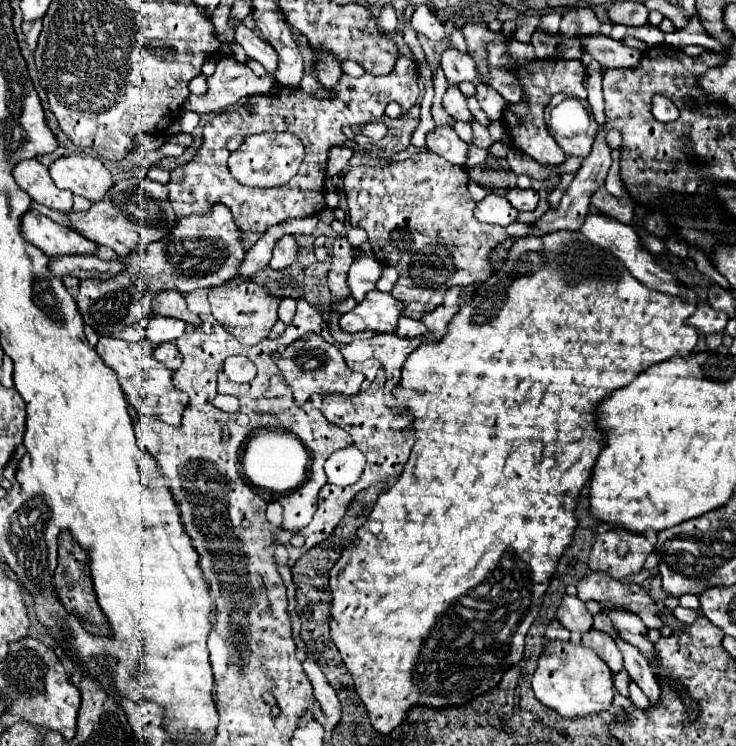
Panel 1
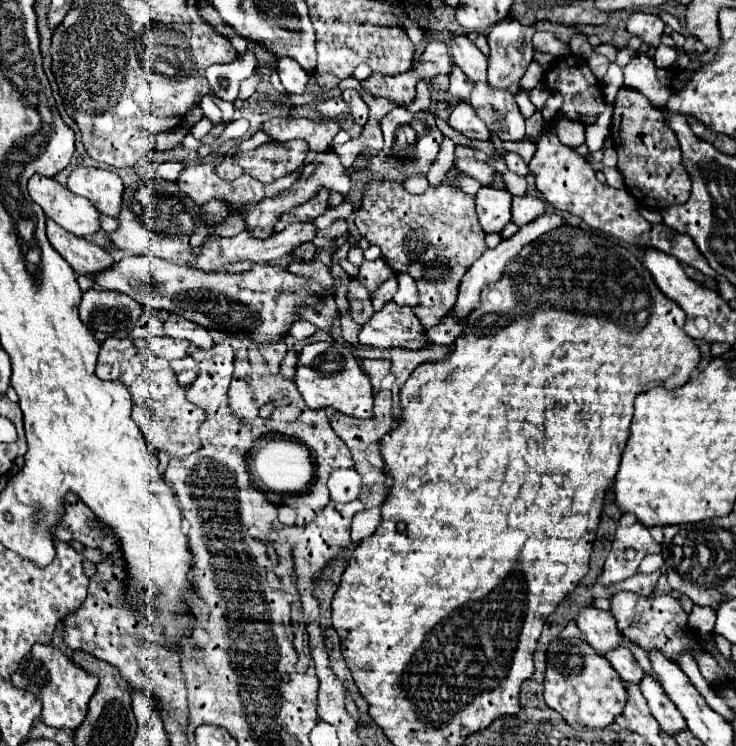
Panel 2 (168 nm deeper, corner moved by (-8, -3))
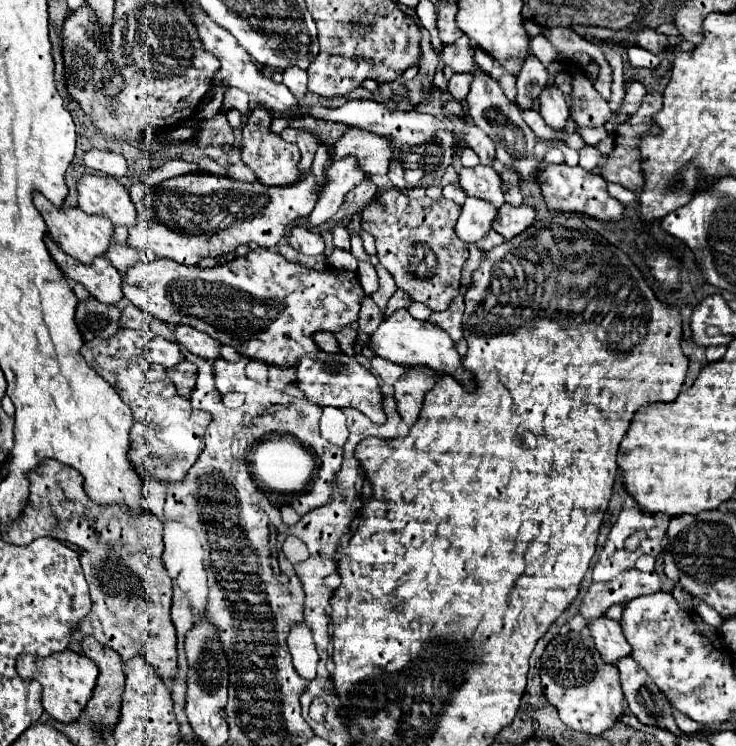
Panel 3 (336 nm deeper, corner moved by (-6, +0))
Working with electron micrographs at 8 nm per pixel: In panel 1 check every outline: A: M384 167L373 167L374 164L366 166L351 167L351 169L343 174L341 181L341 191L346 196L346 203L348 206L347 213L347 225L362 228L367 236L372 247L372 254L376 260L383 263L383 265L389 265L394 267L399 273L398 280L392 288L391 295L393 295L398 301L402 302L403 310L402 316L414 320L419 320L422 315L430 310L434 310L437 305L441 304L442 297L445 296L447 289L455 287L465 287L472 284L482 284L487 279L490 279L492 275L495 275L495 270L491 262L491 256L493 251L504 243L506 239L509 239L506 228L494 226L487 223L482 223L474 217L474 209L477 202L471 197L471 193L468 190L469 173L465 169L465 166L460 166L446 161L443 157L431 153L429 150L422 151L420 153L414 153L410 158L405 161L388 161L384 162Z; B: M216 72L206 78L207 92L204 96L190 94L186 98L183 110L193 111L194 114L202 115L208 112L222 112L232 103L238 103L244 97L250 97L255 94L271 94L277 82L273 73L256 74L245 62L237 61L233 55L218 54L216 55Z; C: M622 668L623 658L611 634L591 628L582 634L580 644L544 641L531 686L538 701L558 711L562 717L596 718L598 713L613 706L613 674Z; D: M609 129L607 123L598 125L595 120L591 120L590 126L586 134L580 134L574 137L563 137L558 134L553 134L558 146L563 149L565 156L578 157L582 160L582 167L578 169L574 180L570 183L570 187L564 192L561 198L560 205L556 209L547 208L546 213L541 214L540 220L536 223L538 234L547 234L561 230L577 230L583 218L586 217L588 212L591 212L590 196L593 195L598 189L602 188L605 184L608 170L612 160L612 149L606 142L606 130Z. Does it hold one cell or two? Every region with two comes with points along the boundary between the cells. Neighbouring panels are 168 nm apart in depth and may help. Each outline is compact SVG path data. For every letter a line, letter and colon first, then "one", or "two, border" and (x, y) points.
A: one
B: one
C: two, border (580, 644), (588, 647), (613, 673)
D: two, border (598, 125), (591, 150), (582, 160)

